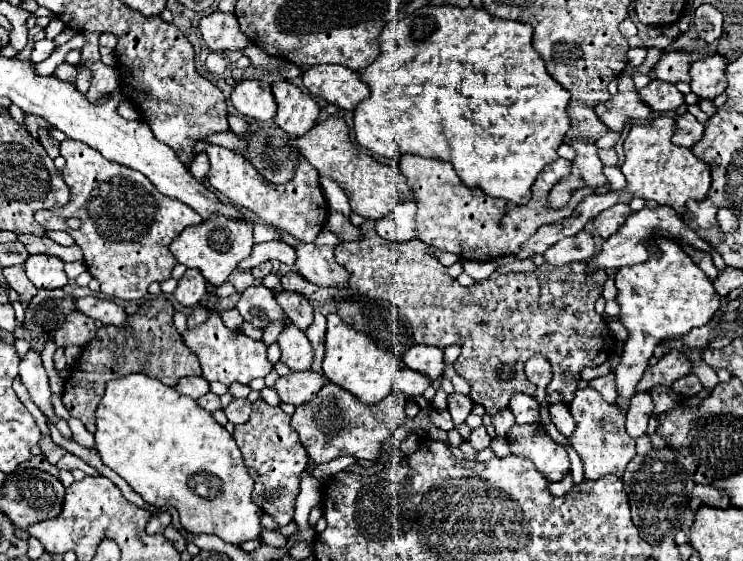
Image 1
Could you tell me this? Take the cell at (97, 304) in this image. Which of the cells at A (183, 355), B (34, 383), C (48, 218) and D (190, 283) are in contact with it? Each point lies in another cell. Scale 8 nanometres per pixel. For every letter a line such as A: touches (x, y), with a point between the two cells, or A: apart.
A: touches (117, 325)
B: apart
C: touches (107, 297)
D: apart

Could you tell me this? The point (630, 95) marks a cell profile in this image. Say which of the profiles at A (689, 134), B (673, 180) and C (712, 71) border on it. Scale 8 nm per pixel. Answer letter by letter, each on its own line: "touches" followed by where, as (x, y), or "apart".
A: apart
B: touches (645, 121)
C: apart

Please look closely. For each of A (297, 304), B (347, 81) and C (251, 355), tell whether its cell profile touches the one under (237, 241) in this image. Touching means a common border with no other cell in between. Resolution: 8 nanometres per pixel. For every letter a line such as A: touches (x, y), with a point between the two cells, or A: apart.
A: apart
B: apart
C: apart

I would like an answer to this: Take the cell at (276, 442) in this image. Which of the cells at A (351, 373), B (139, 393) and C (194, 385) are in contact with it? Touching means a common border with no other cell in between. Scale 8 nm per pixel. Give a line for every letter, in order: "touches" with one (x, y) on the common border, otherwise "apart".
A: apart
B: touches (248, 473)
C: apart

